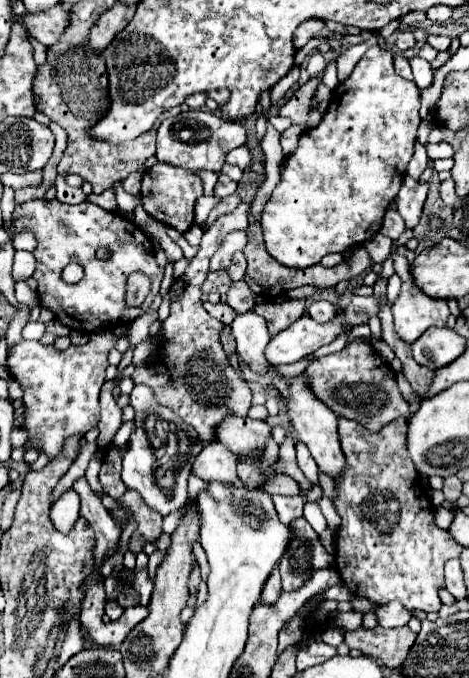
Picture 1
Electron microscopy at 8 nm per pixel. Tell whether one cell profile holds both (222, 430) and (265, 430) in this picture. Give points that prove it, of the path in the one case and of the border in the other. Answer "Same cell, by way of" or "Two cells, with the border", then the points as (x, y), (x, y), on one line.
Same cell, by way of (247, 429)

